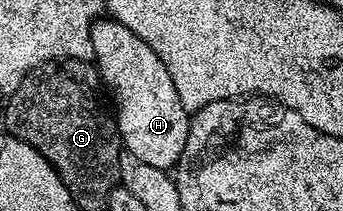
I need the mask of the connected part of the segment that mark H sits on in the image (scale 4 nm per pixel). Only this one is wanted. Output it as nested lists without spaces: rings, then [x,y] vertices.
[[[98,19],[90,29],[92,35],[93,60],[96,62],[98,75],[103,86],[114,96],[112,109],[116,114],[118,134],[127,154],[130,153],[139,161],[139,166],[147,169],[173,170],[177,166],[180,155],[184,151],[184,139],[188,139],[188,127],[191,114],[180,103],[180,95],[176,95],[176,86],[172,83],[172,75],[168,75],[168,67],[160,63],[160,55],[140,39],[128,27],[124,27],[113,19]]]

